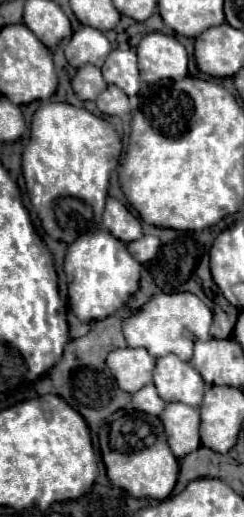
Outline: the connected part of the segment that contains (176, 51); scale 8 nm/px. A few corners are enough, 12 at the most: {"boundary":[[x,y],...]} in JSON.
{"boundary":[[143,36],[141,80],[187,76],[187,52],[173,36]]}

